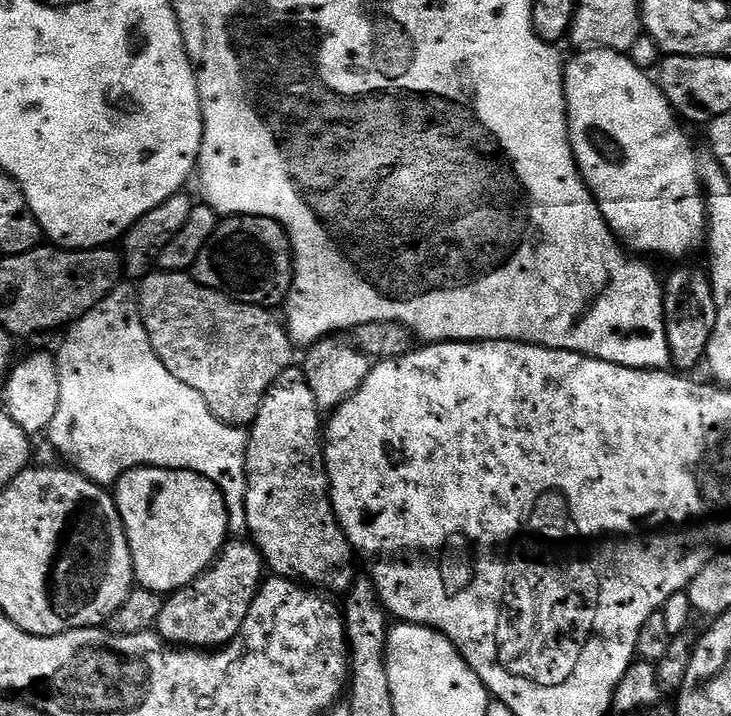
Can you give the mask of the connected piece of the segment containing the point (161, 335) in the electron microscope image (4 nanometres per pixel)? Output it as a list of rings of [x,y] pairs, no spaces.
[[[149,271],[138,284],[140,297],[140,313],[146,326],[146,334],[150,338],[150,346],[154,354],[190,390],[198,390],[202,398],[206,398],[206,406],[223,424],[251,426],[256,421],[258,410],[262,406],[262,398],[270,390],[270,386],[287,368],[293,367],[292,352],[294,345],[291,335],[283,323],[272,317],[269,309],[258,304],[241,304],[231,300],[220,292],[202,286],[188,272]]]

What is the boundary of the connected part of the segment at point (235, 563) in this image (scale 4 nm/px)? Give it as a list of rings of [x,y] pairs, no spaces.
[[[229,539],[202,575],[165,599],[155,631],[169,646],[219,650],[242,630],[242,622],[246,622],[265,576],[264,559],[251,539]]]

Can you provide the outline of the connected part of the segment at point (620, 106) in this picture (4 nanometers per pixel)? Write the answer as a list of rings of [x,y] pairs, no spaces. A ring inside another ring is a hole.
[[[589,48],[575,53],[576,57],[567,61],[564,69],[564,97],[568,107],[568,137],[572,143],[572,153],[576,159],[576,164],[580,167],[582,178],[586,186],[592,191],[592,197],[596,200],[598,210],[602,218],[610,226],[610,230],[617,240],[624,245],[629,253],[639,254],[644,258],[652,256],[665,256],[672,262],[680,262],[688,256],[696,247],[705,243],[708,234],[708,206],[704,198],[704,189],[700,183],[700,169],[698,167],[698,155],[696,148],[692,145],[690,137],[684,133],[685,125],[678,115],[672,103],[664,97],[660,85],[649,73],[643,72],[628,55],[622,52],[612,52],[609,48]]]

